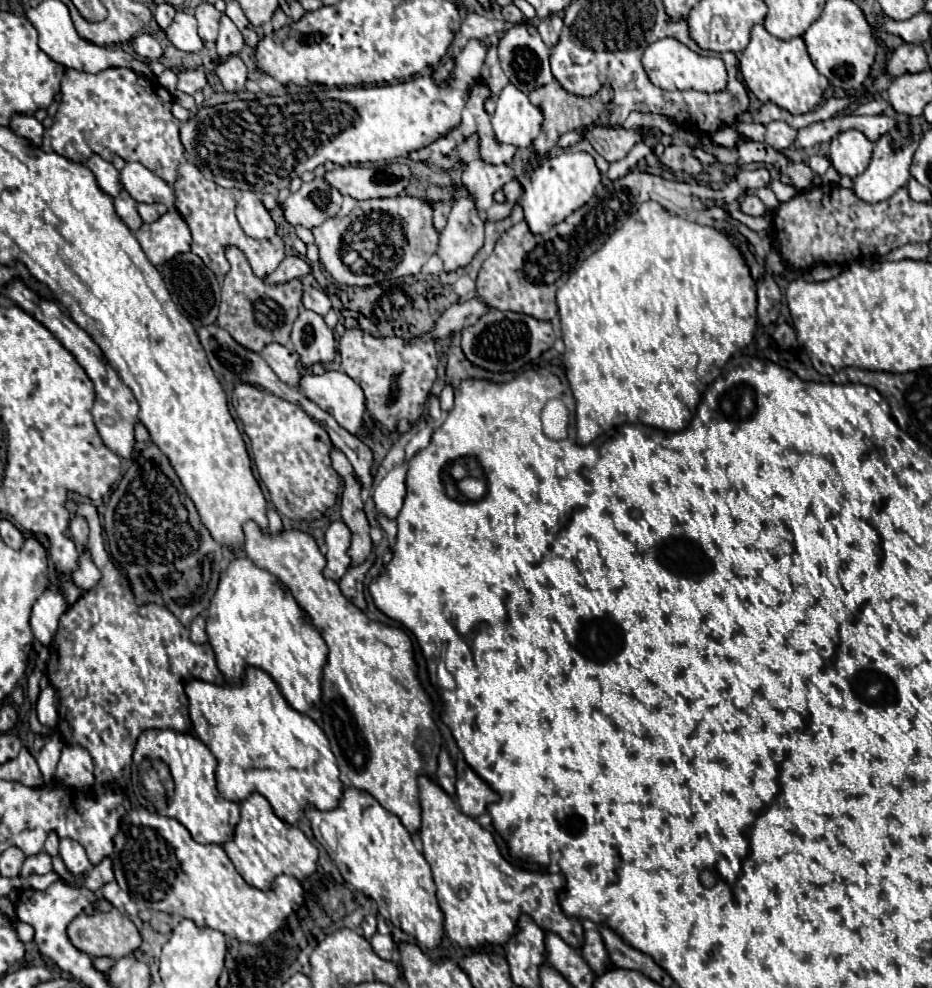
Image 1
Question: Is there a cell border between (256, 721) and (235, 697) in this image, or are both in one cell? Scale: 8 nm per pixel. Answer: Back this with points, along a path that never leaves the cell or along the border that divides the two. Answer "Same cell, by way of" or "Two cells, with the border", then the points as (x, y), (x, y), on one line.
Same cell, by way of (249, 717)

